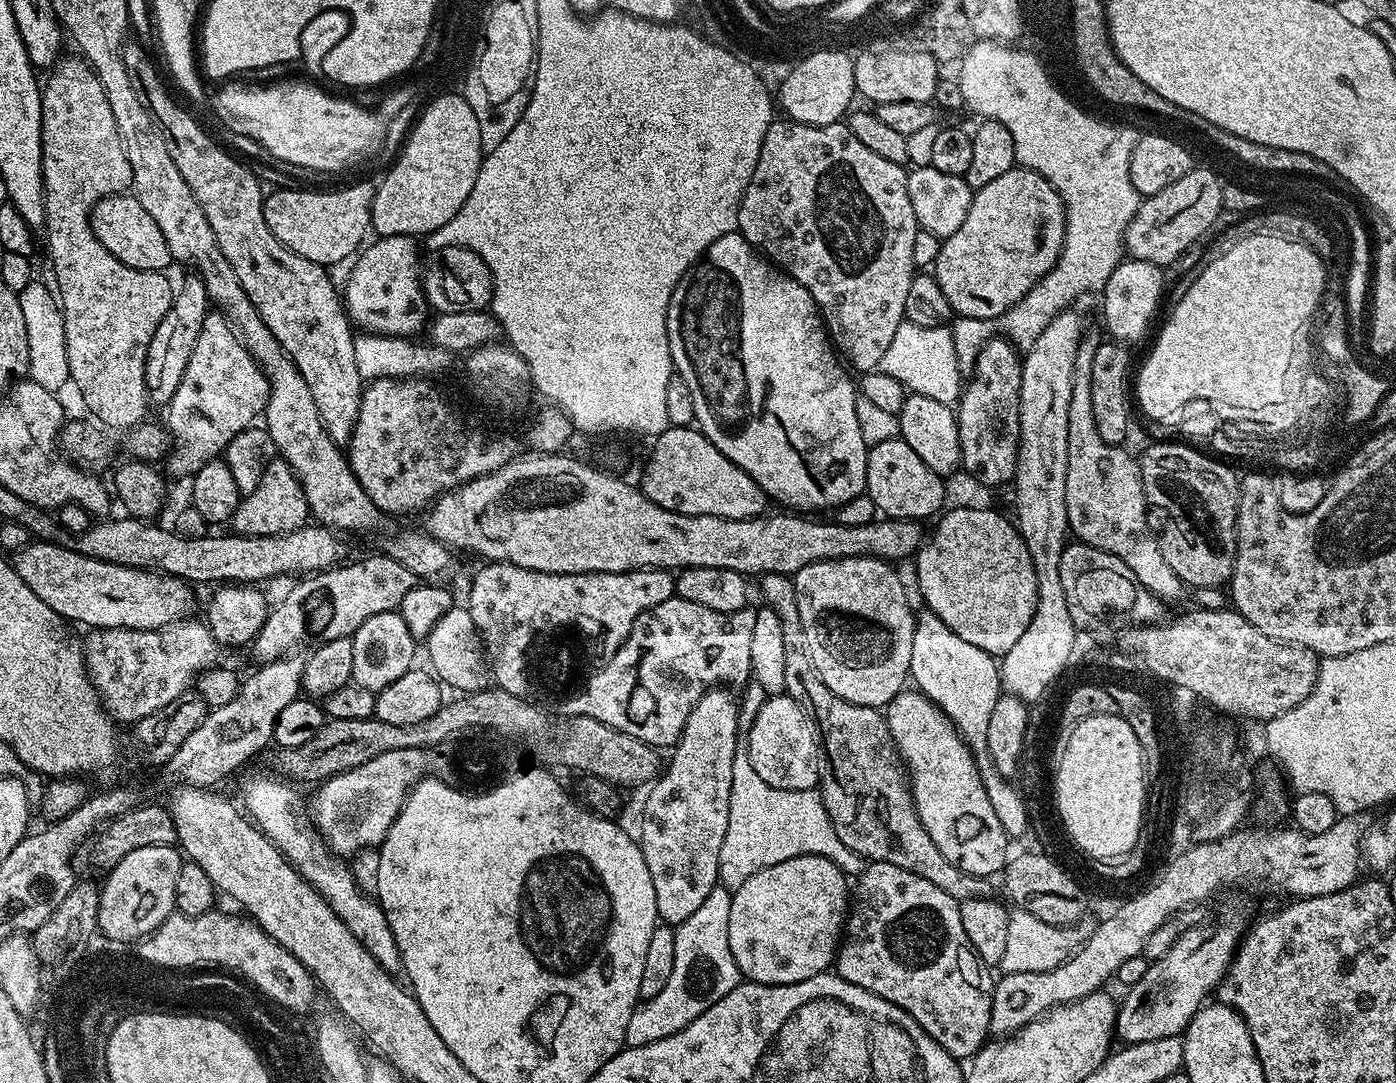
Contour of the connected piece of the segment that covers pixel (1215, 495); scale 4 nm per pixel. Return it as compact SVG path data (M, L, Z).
M1187 443L1182 444L1152 444L1144 453L1138 456L1138 465L1140 467L1140 482L1144 487L1144 499L1148 501L1153 509L1160 509L1162 514L1161 520L1164 521L1162 534L1159 533L1158 539L1160 549L1162 550L1162 558L1166 558L1166 562L1170 566L1170 570L1174 570L1174 574L1179 578L1181 585L1192 588L1216 588L1219 584L1227 585L1232 579L1232 564L1236 560L1236 507L1240 501L1240 485L1238 476L1235 476L1226 465L1220 460L1211 460L1208 456L1203 456L1200 452L1195 452Z

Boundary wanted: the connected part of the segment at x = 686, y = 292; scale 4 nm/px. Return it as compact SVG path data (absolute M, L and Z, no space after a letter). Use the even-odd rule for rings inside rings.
M739 231L726 234L713 242L678 282L668 303L668 341L673 369L686 380L689 396L693 399L695 427L730 462L748 474L769 501L777 500L778 503L788 507L785 509L795 510L800 514L820 514L816 512L828 512L831 508L840 508L843 504L850 503L859 492L861 495L867 489L866 466L870 446L862 438L862 430L858 430L860 416L856 409L858 388L854 380L848 377L849 369L842 363L828 335L824 318L814 298L806 290L806 286L802 286L794 277L765 259L748 243L745 236L740 235Z

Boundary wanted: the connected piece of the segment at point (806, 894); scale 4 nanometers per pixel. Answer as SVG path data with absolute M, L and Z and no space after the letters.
M799 856L786 862L778 862L778 866L770 866L766 870L758 870L758 874L750 874L742 886L732 892L730 902L730 954L734 954L734 962L738 966L741 977L753 984L793 984L806 978L814 978L819 972L829 971L833 967L837 951L842 943L842 933L846 927L846 917L850 911L850 880L849 877L832 860L825 856Z

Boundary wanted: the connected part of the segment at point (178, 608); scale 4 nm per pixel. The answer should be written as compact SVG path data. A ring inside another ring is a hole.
M33 542L21 550L14 560L16 573L65 621L76 624L89 624L92 628L142 628L145 630L159 630L175 625L176 620L188 608L188 592L185 581L156 570L142 568L127 568L110 562L95 560L77 552L75 548L65 548L63 544L47 542Z

